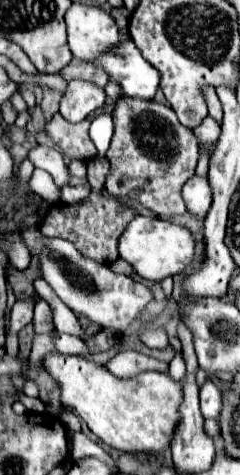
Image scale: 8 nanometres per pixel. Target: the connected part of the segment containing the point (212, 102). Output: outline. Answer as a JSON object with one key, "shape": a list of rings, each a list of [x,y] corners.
{"shape":[[[204,86],[202,93],[206,95],[208,109],[210,109],[210,117],[214,117],[216,121],[220,121],[222,119],[222,105],[220,105],[220,99],[218,99],[215,89],[212,89],[210,86]]]}

